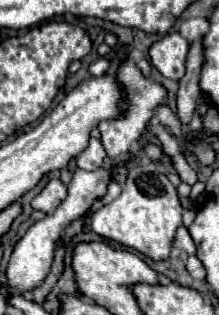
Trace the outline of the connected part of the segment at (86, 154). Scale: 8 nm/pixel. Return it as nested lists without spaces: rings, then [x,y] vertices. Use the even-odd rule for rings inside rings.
[[[90,138],[88,148],[82,154],[78,154],[76,162],[78,162],[78,168],[92,172],[92,170],[98,170],[102,166],[102,158],[104,158],[104,148],[102,148],[100,140]]]

